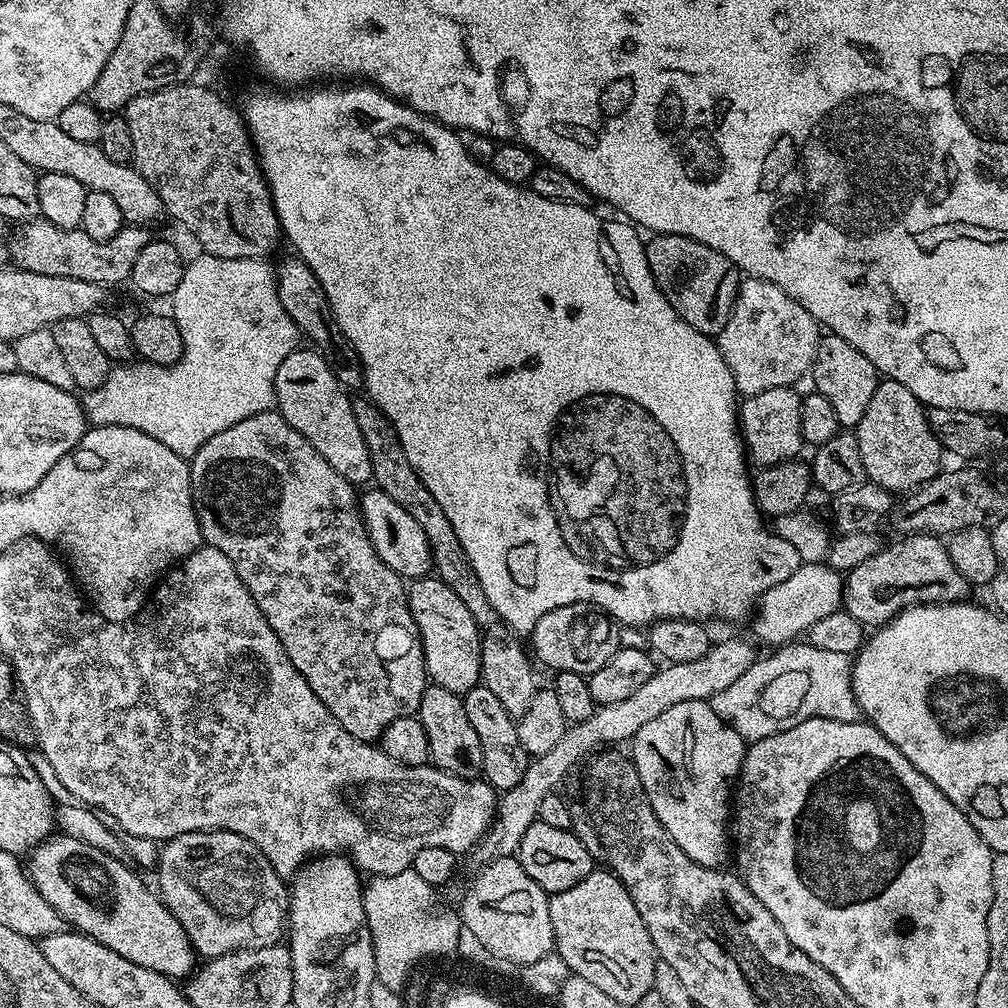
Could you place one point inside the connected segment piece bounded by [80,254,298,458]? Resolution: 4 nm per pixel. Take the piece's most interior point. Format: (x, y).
(217, 383)

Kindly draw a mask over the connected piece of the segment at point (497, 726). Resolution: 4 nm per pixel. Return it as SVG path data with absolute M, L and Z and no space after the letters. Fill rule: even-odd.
M482 682L469 692L463 693L462 699L466 718L470 718L470 723L478 733L478 742L482 742L483 779L501 793L510 791L514 786L518 786L518 782L522 782L530 759L518 738L516 720L503 709L502 702L498 702L498 698Z

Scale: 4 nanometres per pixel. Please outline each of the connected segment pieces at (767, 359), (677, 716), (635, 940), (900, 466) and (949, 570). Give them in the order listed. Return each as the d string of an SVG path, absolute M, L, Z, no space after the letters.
M748 278L740 285L730 322L726 322L715 342L726 366L730 366L737 393L747 398L762 394L762 390L795 385L799 376L807 377L821 335L816 319L790 294L768 280Z
M695 700L678 702L670 706L670 710L658 714L658 718L646 722L646 726L632 737L630 747L630 759L638 770L638 778L642 778L646 798L666 834L678 842L678 850L703 868L721 867L725 863L723 860L730 856L730 801L744 761L744 737L714 714L711 703Z
M594 870L586 874L578 886L570 886L570 890L549 895L550 922L554 926L556 939L554 950L564 959L571 975L586 978L586 982L594 982L598 990L610 994L610 998L625 1006L635 1006L647 992L653 991L654 968L658 959L656 948L646 922L642 922L642 914L638 914L638 906L634 906L626 886L611 870L603 871Z
M884 378L877 383L866 406L866 414L862 414L862 422L856 424L854 431L858 450L862 453L865 477L887 492L907 494L921 484L927 484L941 471L942 449L930 430L926 405L914 398L902 382Z
M909 533L898 539L890 546L881 547L874 556L845 575L843 611L867 627L886 624L898 613L918 604L959 603L970 591L968 580L955 570L941 537L933 533Z

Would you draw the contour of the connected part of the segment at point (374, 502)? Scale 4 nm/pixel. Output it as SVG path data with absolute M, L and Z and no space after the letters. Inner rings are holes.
M379 490L371 491L359 497L358 511L378 558L382 558L382 562L386 562L390 570L409 581L429 575L433 571L432 551L430 544L426 542L426 532L422 530L422 526L418 526L413 516L406 514L406 510L402 510L402 506L394 502L394 498Z

